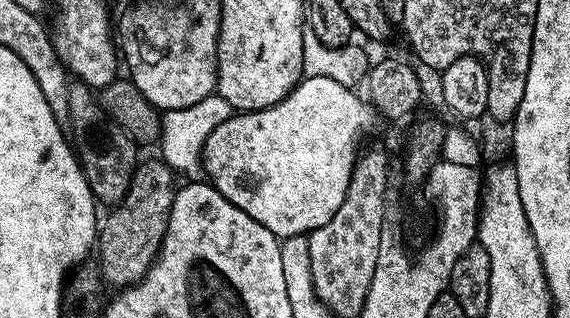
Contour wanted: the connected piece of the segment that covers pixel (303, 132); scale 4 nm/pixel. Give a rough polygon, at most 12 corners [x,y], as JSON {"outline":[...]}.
{"outline":[[330,77],[231,114],[203,174],[281,240],[338,213],[375,107]]}

